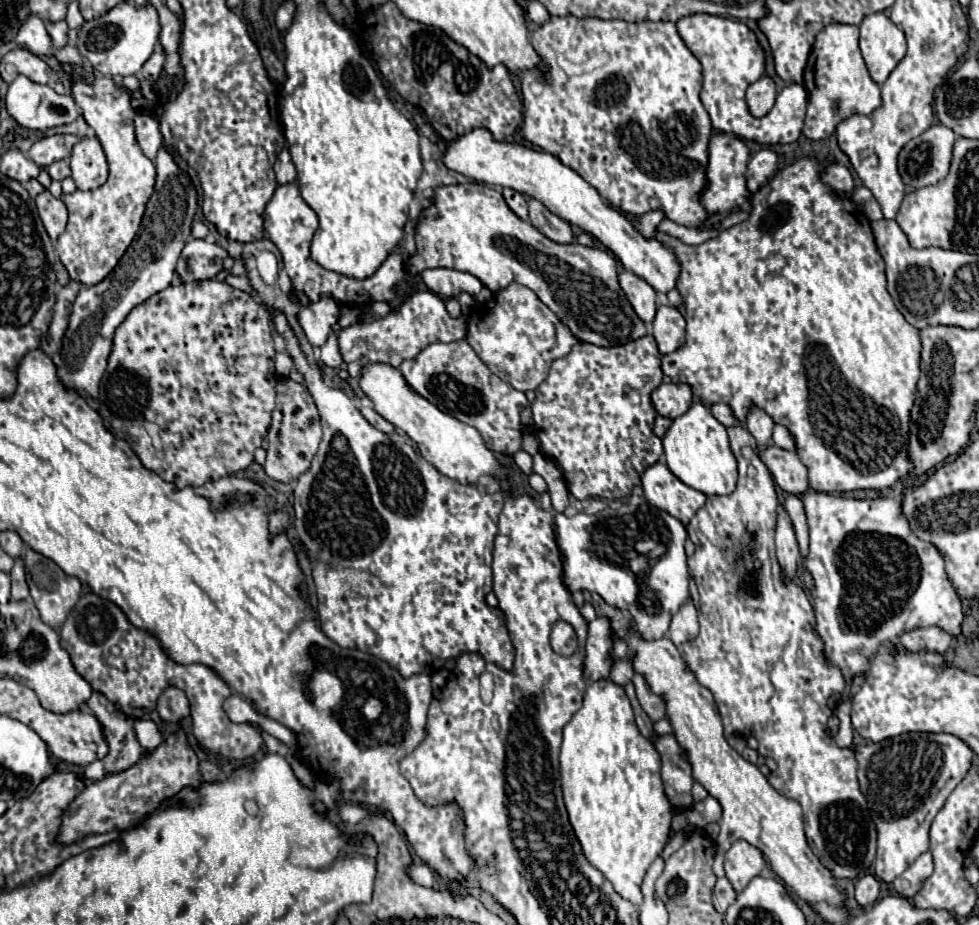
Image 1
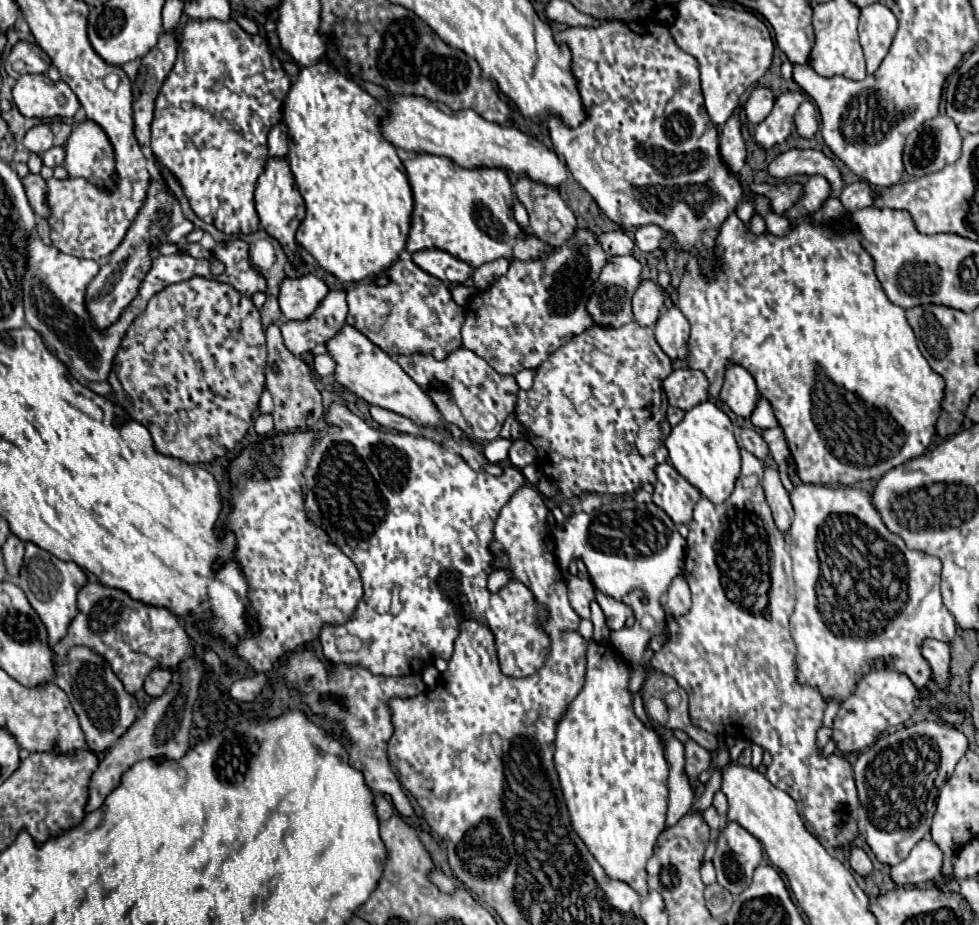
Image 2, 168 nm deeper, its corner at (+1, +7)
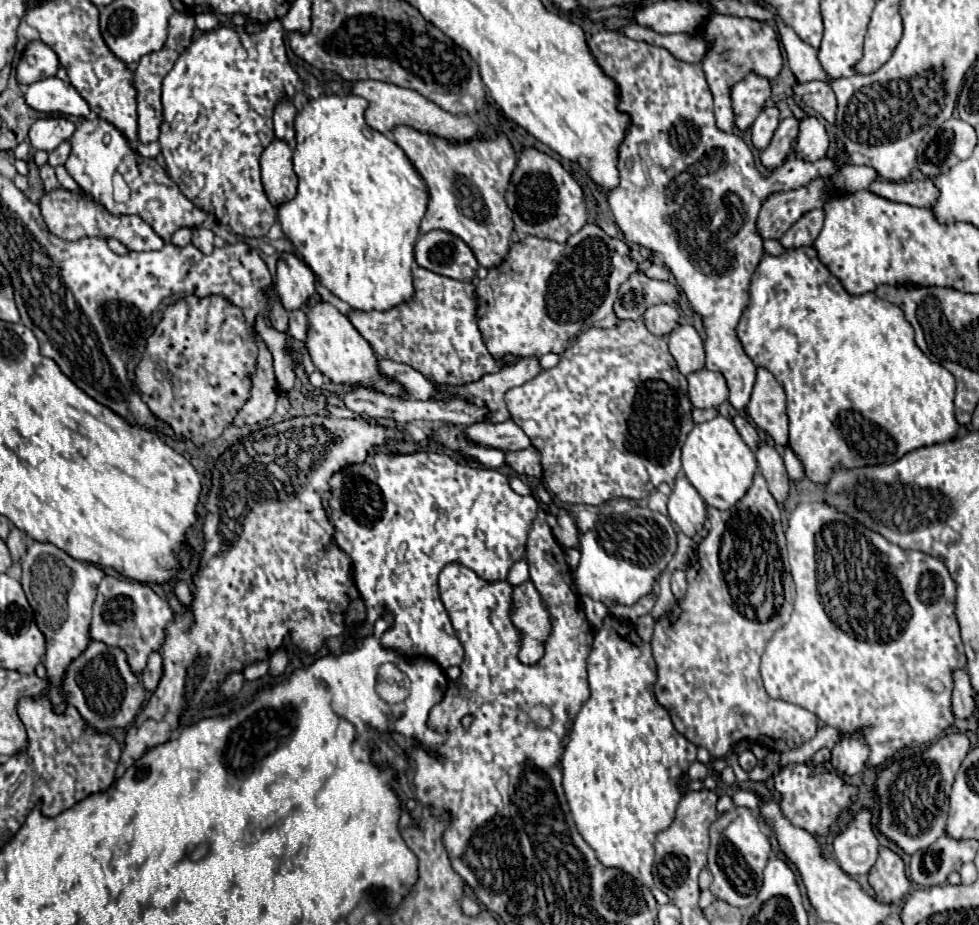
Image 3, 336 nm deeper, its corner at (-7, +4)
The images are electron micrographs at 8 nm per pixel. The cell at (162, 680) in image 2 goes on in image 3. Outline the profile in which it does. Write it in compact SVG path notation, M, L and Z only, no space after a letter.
M158 652L150 654L148 666L146 666L146 670L142 672L142 676L140 676L140 680L142 680L142 684L144 684L146 690L154 692L154 690L158 688L158 682L160 682L160 678L162 678L162 670L164 670L164 668L162 668L162 656L160 656Z

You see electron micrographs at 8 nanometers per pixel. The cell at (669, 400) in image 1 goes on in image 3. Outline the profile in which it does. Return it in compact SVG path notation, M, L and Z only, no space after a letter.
M706 368L686 376L688 398L694 408L718 408L728 398L728 388L722 374Z

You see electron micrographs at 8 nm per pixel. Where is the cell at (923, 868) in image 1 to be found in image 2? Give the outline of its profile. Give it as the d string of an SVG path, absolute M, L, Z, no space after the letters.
M924 837L904 861L890 869L890 877L898 885L926 885L940 877L942 865L944 853L936 847L936 843L932 843L930 837Z

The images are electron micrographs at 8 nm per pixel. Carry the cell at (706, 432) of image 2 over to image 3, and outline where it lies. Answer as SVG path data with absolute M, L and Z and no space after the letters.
M718 414L708 422L696 424L688 434L682 446L682 470L690 484L706 500L706 504L728 510L746 494L748 486L752 484L752 476L756 472L756 458L754 452L748 450L748 446L740 438L734 422L728 416Z

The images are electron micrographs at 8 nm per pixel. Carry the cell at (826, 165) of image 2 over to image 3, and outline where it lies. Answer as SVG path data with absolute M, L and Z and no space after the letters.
M602 30L602 32L596 32L590 40L588 40L588 48L592 52L592 56L596 58L598 66L604 70L606 76L610 76L616 84L618 84L618 110L628 114L630 116L630 128L626 130L626 136L618 148L618 172L620 172L620 184L612 190L604 190L602 186L596 184L596 190L602 192L610 204L610 210L616 218L616 224L620 226L620 230L624 232L626 240L630 244L638 244L638 246L644 246L648 250L654 250L656 254L660 254L664 258L664 264L670 268L670 272L674 274L676 282L682 286L682 290L686 292L692 308L696 314L702 316L702 322L704 322L704 330L706 330L706 340L704 340L704 346L706 346L706 368L708 370L720 370L722 376L726 378L726 384L728 384L728 402L736 408L736 410L744 410L750 402L750 394L752 394L752 388L754 388L754 382L756 382L756 366L752 364L752 360L746 356L746 352L742 350L742 344L736 336L736 324L748 304L748 284L750 284L750 278L764 254L762 250L762 238L756 234L756 216L758 216L758 210L764 202L764 198L776 190L794 190L794 188L800 188L800 186L806 186L808 182L812 182L814 178L828 178L834 174L834 164L832 160L828 158L822 158L818 162L808 162L808 160L802 160L796 156L796 142L792 142L792 150L788 154L788 158L784 160L782 166L778 166L777 169L771 172L769 177L764 177L756 170L754 166L754 156L750 152L750 148L746 146L746 142L740 138L740 136L732 136L728 132L722 132L716 128L714 124L714 114L712 114L712 94L710 94L710 88L706 84L706 76L704 76L704 70L700 64L690 64L690 62L682 62L678 60L676 56L672 56L666 48L658 48L658 46L652 46L652 44L646 44L646 42L636 42L636 40L630 40L626 38L624 34L612 30Z

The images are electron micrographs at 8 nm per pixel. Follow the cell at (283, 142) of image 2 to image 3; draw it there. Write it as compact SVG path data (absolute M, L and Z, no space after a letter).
M282 100L276 110L274 110L274 130L276 138L282 142L292 142L294 140L294 116L296 108L290 100Z

